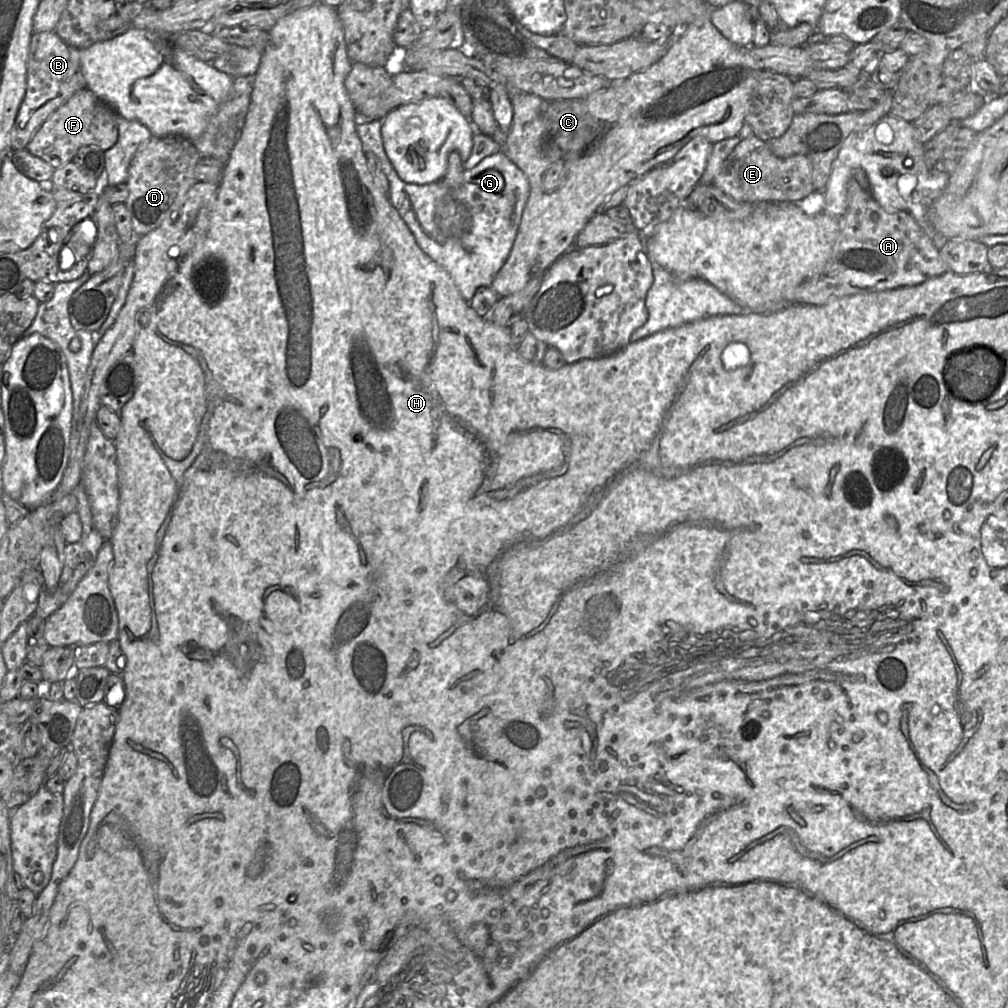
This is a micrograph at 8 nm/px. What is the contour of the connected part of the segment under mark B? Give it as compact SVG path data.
M56 31L33 32L28 60L27 60L27 87L24 99L18 110L12 131L12 151L25 149L36 130L53 114L60 106L66 103L80 89L86 88L86 80L80 65L80 49L65 43Z

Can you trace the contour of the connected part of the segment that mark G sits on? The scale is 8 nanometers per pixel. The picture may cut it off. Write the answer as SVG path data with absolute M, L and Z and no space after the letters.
M382 120L357 121L356 132L364 152L372 152L378 157L389 181L388 198L414 235L420 248L449 273L462 297L469 303L479 287L491 286L511 251L530 195L528 178L501 149L485 157L474 168L466 170L464 182L458 187L448 186L442 179L427 184L405 182L398 176L385 152L381 127Z

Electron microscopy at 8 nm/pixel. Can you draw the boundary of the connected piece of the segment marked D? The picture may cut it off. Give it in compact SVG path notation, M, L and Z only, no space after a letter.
M152 136L135 153L126 184L129 196L125 201L136 236L158 228L183 205L190 188L197 183L195 167L201 155L192 141L183 136Z

